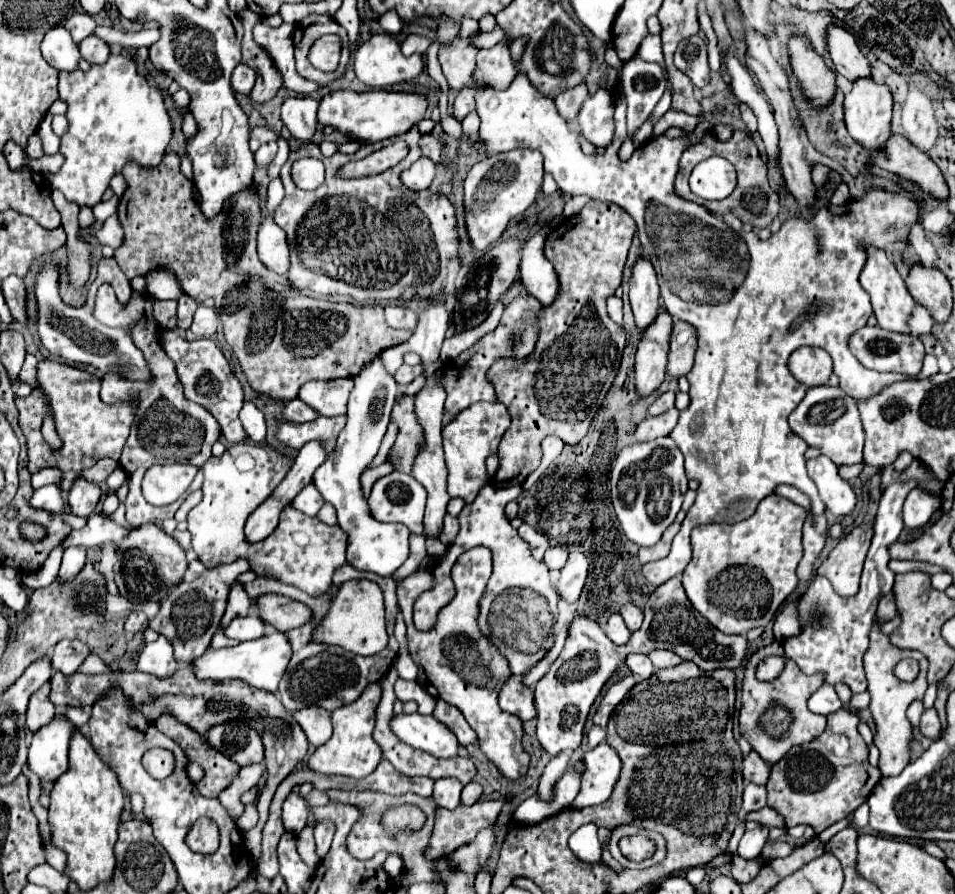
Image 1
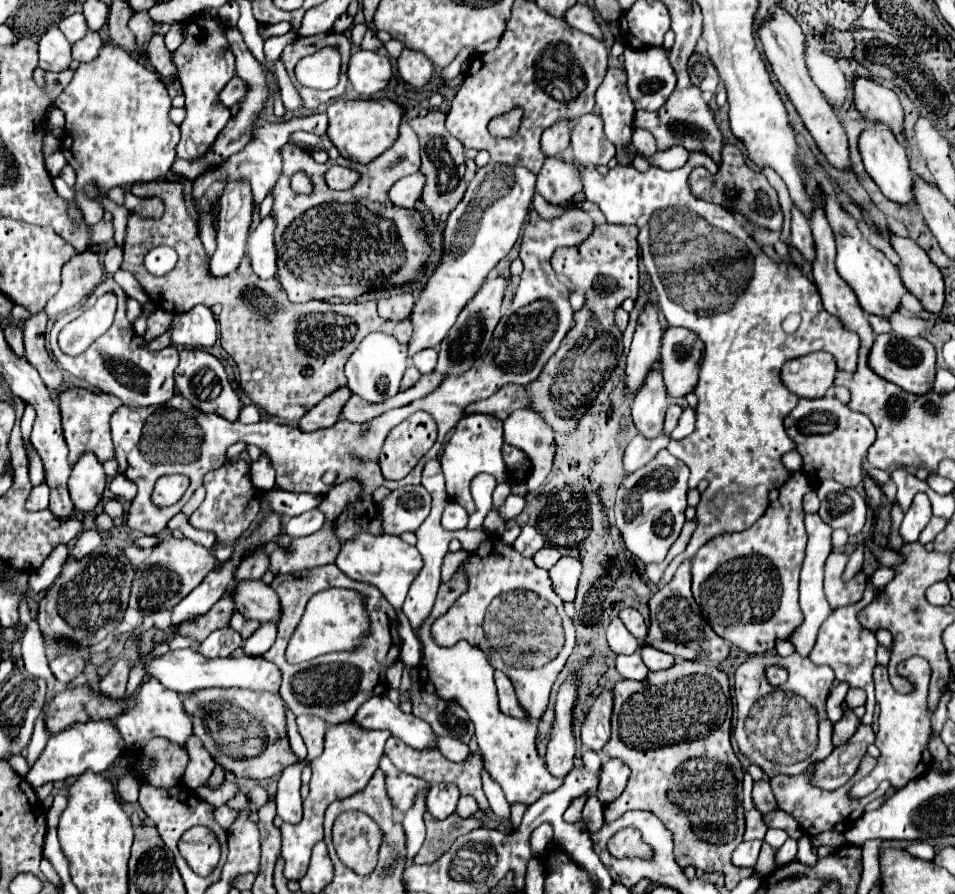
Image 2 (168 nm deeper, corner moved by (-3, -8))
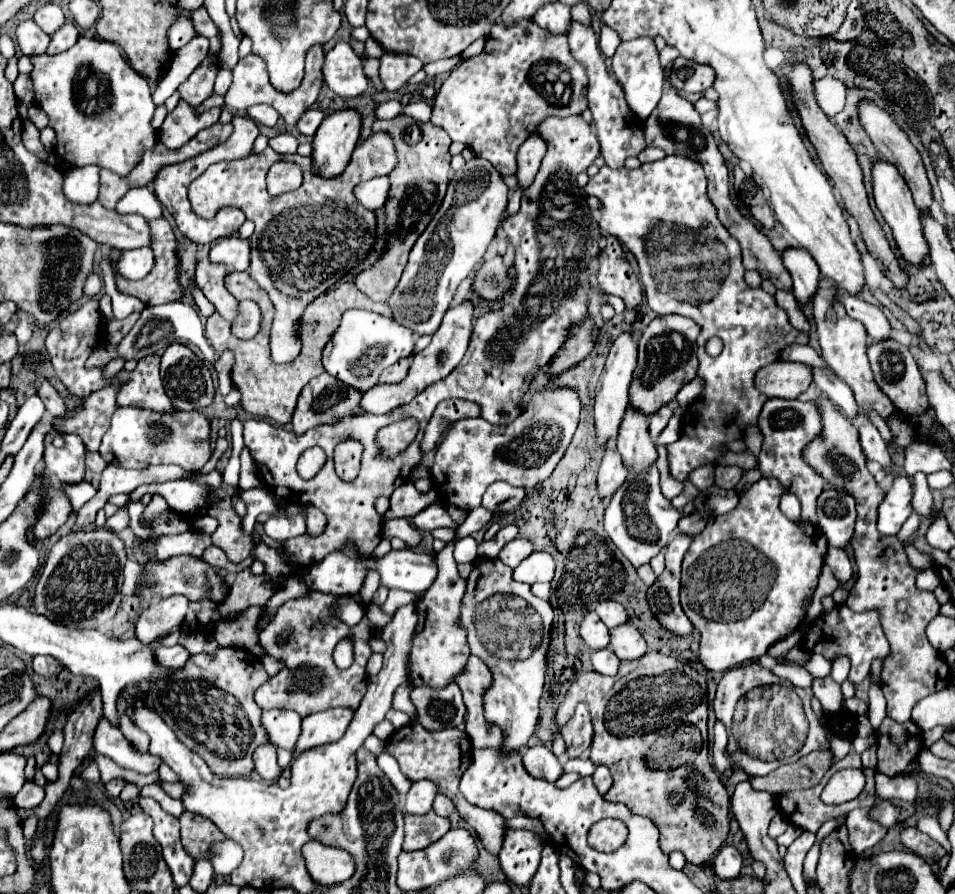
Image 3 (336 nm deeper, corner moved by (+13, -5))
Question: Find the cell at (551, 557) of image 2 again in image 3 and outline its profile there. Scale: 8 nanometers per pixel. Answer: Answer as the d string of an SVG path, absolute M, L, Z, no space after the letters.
M516 538L516 540L512 540L510 544L506 544L504 548L502 548L502 552L498 554L498 558L504 562L504 564L508 564L510 568L516 568L526 556L530 556L534 552L534 546L532 546L532 542L528 542L528 540L524 540L524 538Z

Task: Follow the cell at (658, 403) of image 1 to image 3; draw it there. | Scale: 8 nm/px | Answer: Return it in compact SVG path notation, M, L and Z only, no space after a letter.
M662 406L660 410L656 410L656 412L648 418L648 422L650 422L650 436L652 436L652 438L656 438L656 436L666 428L670 416L672 416L672 410L670 410L668 406Z

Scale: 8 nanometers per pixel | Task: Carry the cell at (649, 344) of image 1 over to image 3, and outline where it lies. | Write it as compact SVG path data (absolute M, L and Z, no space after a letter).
M628 408L624 412L624 420L620 424L618 432L618 444L616 444L630 476L642 474L648 470L652 462L656 462L656 448L648 434L648 418L642 412L636 412L636 408Z

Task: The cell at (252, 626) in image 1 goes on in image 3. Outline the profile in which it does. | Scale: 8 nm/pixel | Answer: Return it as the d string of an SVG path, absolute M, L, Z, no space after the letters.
M176 644L172 648L156 648L156 660L160 660L162 666L182 668L188 662L188 658L190 658L190 652L182 644Z

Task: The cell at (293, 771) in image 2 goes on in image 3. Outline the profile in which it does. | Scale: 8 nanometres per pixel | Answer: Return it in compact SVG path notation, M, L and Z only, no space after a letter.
M264 744L254 752L254 764L256 772L268 782L276 782L282 774L282 768L276 762L276 748L272 744Z

